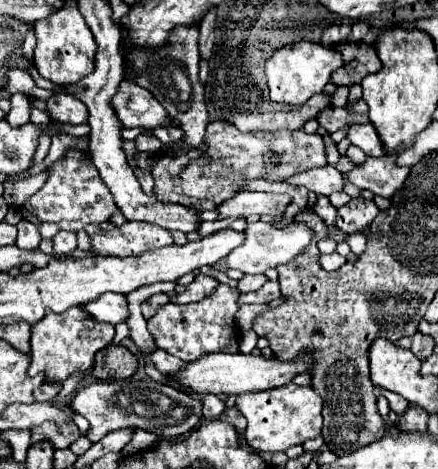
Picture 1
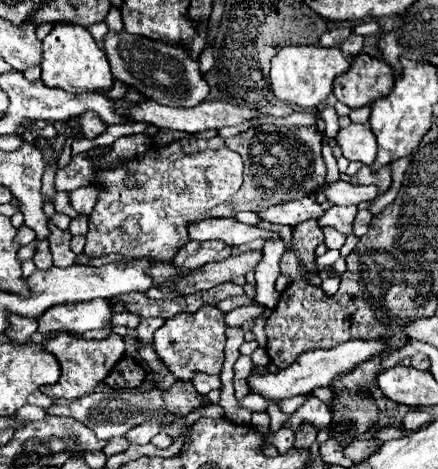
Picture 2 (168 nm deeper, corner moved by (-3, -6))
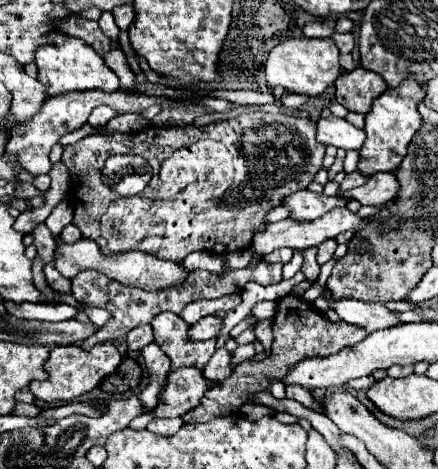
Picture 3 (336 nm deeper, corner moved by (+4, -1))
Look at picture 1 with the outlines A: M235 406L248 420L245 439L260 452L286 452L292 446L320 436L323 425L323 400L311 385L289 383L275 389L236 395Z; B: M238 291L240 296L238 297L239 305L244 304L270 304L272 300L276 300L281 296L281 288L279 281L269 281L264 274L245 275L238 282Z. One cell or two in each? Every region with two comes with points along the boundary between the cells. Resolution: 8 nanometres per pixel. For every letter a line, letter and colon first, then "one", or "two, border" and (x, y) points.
A: one
B: two, border (268, 281), (257, 289), (241, 293)

